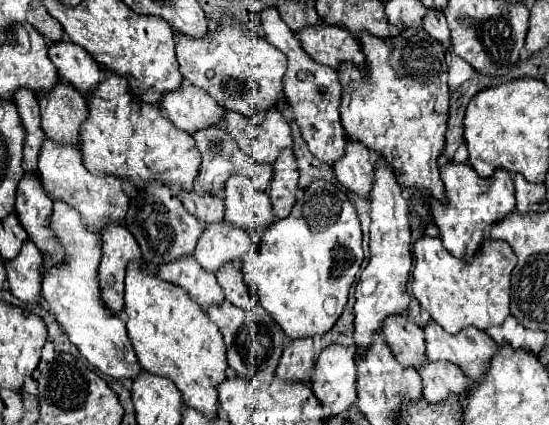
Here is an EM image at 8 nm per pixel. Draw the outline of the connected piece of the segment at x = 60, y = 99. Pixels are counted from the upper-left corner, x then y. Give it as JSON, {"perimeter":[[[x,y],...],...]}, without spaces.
{"perimeter":[[[57,83],[51,93],[37,95],[43,131],[51,141],[79,147],[81,123],[87,119],[87,101],[69,83]]]}

